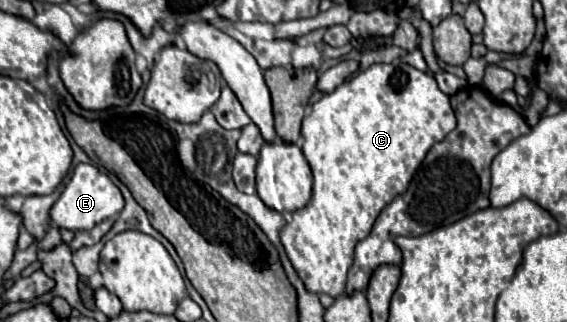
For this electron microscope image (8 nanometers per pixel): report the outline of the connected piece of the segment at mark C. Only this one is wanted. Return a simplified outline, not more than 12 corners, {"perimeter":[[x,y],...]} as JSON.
{"perimeter":[[373,64],[301,126],[313,196],[281,230],[309,292],[457,118],[435,78]]}

